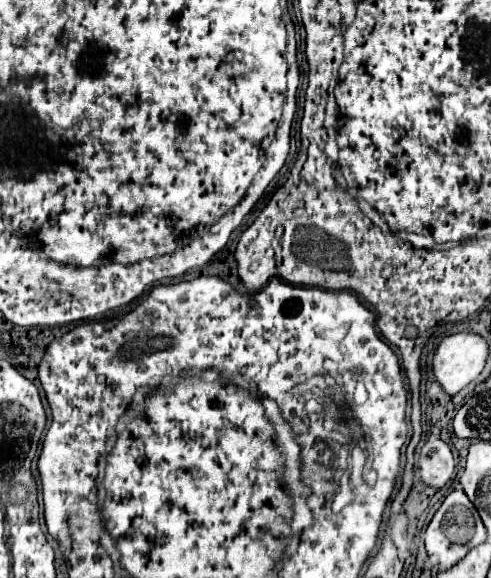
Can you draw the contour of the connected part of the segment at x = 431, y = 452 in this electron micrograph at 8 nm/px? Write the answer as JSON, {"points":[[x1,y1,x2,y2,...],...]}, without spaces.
{"points":[[428,439,420,449,418,475,422,483,434,489,442,489,452,477,456,461,452,457,450,445,440,439]]}

